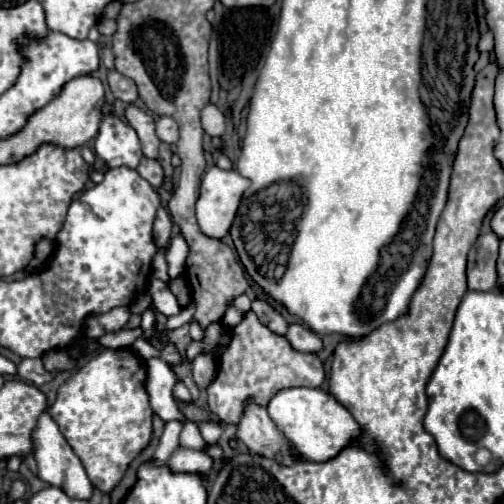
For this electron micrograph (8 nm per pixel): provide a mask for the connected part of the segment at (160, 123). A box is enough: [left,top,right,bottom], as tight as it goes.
[156,117,178,145]

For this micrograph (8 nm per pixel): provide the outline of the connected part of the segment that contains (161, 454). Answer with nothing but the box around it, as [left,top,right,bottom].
[154,421,180,465]

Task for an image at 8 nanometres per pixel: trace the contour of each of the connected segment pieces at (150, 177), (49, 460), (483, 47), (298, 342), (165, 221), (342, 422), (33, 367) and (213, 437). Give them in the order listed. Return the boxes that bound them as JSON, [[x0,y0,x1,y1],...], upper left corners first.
[[136,157,164,191],[34,413,94,501],[478,25,492,53],[286,323,322,353],[154,207,172,249],[266,387,364,463],[18,359,54,387],[196,421,224,443]]

